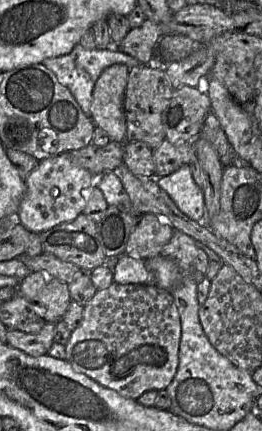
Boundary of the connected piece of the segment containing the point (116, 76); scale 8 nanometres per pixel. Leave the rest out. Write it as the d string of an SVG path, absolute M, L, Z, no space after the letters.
M115 64L105 69L97 79L90 107L91 120L105 131L111 141L126 142L124 96L130 69Z

